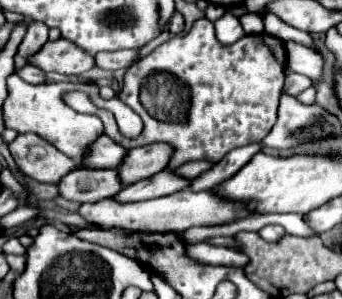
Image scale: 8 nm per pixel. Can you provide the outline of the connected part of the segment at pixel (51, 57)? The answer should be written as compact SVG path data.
M59 37L57 41L47 41L35 55L29 57L29 63L41 71L81 75L95 65L95 59L73 41Z

